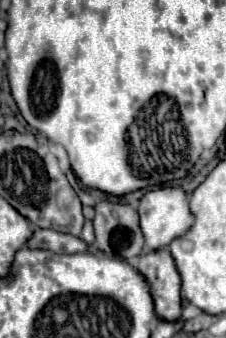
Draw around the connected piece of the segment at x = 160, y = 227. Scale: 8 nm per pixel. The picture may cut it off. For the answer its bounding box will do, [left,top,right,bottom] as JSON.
[139,188,193,252]

